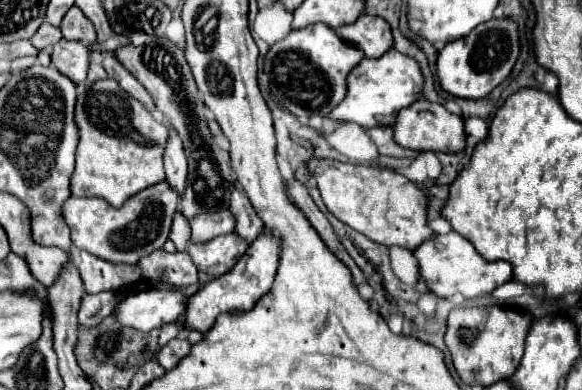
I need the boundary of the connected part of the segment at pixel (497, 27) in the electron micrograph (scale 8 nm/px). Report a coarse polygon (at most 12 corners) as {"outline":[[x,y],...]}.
{"outline":[[510,17],[438,53],[444,91],[486,97],[520,55]]}

